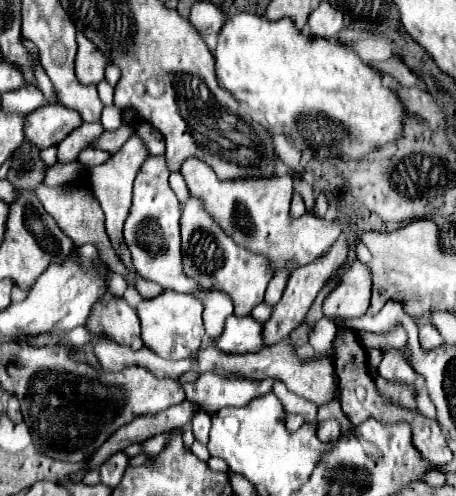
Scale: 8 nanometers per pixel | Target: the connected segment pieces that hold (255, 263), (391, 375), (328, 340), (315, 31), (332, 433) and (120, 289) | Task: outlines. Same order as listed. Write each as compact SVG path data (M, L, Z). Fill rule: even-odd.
M190 198L184 204L180 230L184 272L188 272L188 276L192 276L194 280L200 280L204 288L226 292L234 302L234 314L248 316L254 310L254 306L258 306L264 300L268 282L274 276L272 262L258 252L248 252L248 248L234 244L234 240L206 212L204 202L200 198Z
M386 350L386 356L378 366L378 374L390 382L406 384L416 392L416 372L398 350Z
M320 318L316 326L310 330L310 346L314 348L314 356L318 360L326 358L332 360L332 348L334 348L334 336L336 336L336 324L330 320Z
M320 2L310 20L308 20L308 26L310 26L310 34L312 36L324 36L324 38L334 38L342 26L344 26L344 14L330 6L328 2Z
M334 418L320 422L320 424L318 424L318 432L316 432L316 436L318 436L322 442L330 442L330 440L334 440L336 436L340 436L340 422L334 420Z
M116 273L108 274L106 278L108 278L108 290L111 290L115 297L122 297L128 287L128 283L125 278Z

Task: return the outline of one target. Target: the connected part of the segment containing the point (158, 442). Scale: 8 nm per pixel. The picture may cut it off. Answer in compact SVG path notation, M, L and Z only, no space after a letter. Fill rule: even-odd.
M165 434L153 436L142 443L143 452L155 457L165 448L166 442L167 435Z

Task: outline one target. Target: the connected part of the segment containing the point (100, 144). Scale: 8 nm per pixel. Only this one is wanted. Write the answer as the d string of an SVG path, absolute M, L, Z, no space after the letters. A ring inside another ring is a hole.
M124 124L124 126L120 126L118 130L104 132L104 134L102 134L102 138L94 144L94 148L100 148L100 150L106 150L106 152L114 154L116 150L120 150L120 148L122 148L124 140L128 140L132 134L134 134L134 128L130 128L130 126L126 126L126 124Z

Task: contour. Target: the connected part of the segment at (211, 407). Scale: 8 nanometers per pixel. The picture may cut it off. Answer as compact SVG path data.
M212 372L196 378L194 382L186 382L184 390L186 390L186 400L194 402L196 408L202 408L206 412L216 412L224 406L244 406L248 404L248 400L256 398L256 396L264 396L266 392L272 390L274 386L274 378L266 378L266 380L246 380L246 378L220 378Z

